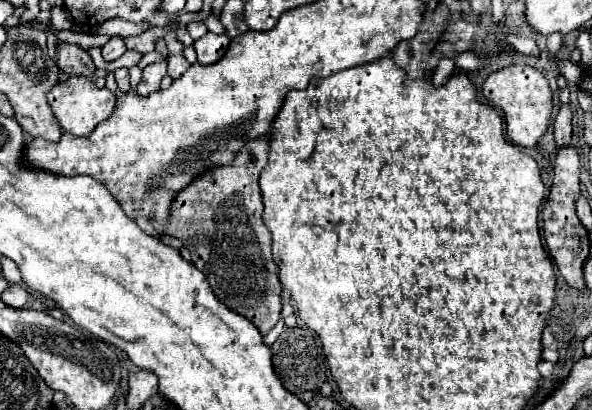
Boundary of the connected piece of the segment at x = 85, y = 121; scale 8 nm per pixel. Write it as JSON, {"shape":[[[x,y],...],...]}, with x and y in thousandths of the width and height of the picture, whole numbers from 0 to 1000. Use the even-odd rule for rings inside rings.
{"shape":[[[125,183],[125,188],[115,188],[111,198],[95,202],[95,212],[88,212],[88,222],[81,227],[81,251],[91,280],[98,285],[105,315],[128,334],[139,334],[139,329],[149,329],[166,300],[179,295],[189,280],[196,261],[196,232],[182,212],[166,217],[155,193]]]}

